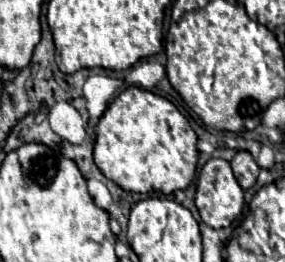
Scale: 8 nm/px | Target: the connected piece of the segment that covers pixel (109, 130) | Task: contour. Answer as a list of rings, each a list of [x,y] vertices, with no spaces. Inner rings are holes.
[[[131,86],[101,116],[93,156],[99,170],[123,190],[171,194],[185,190],[195,178],[199,158],[197,134],[167,98]]]

